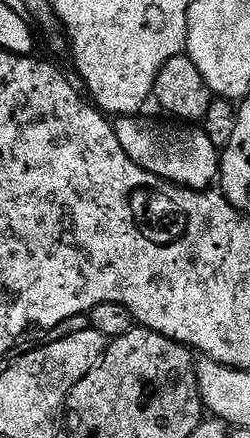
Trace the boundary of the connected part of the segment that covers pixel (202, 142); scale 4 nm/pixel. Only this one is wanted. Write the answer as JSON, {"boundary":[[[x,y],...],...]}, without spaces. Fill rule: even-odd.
{"boundary":[[[120,116],[114,122],[122,152],[126,152],[138,168],[149,170],[151,174],[188,190],[207,190],[217,181],[220,173],[218,151],[214,144],[210,144],[210,136],[206,136],[203,129],[192,124],[167,126],[164,122],[144,117]]]}

